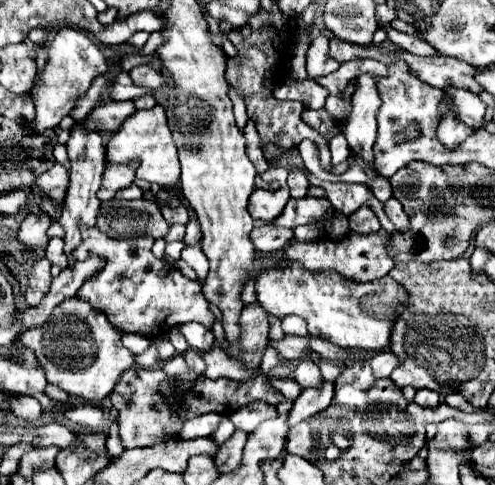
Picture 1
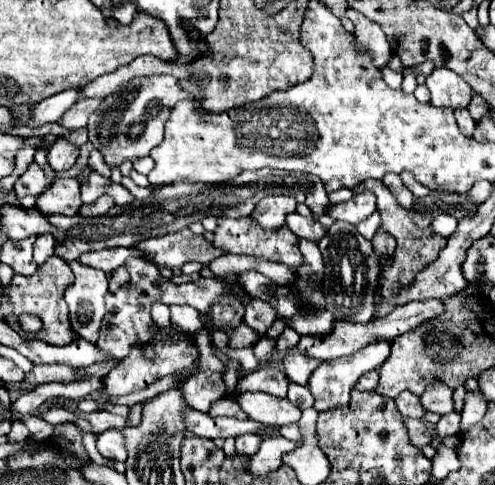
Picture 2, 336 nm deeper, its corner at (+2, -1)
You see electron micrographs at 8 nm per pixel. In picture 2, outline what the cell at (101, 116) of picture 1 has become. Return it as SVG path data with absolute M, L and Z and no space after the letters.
M59 136L55 140L55 144L49 148L49 166L55 170L55 172L61 172L61 170L69 170L75 160L79 156L79 146L77 144L71 144L69 140L65 140L63 136Z

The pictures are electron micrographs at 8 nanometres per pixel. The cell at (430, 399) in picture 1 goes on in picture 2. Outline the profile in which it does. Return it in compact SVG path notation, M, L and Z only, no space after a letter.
M437 384L435 388L427 388L427 392L421 396L421 404L425 412L435 412L439 416L453 412L453 390L445 384Z

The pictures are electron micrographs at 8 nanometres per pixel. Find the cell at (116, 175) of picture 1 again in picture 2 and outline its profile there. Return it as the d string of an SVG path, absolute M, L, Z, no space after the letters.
M151 76L151 78L135 78L119 92L109 94L103 100L103 108L91 116L87 130L89 130L89 142L103 154L103 160L109 168L121 166L125 160L137 160L143 158L163 140L163 126L169 118L171 108L175 102L191 98L187 92L179 92L177 78L173 76Z

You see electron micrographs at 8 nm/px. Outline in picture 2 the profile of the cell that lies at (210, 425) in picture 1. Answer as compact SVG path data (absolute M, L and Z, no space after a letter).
M221 398L221 400L217 400L215 404L211 404L207 414L213 416L213 418L215 416L231 416L231 418L239 418L239 420L247 418L247 414L239 408L235 398Z

